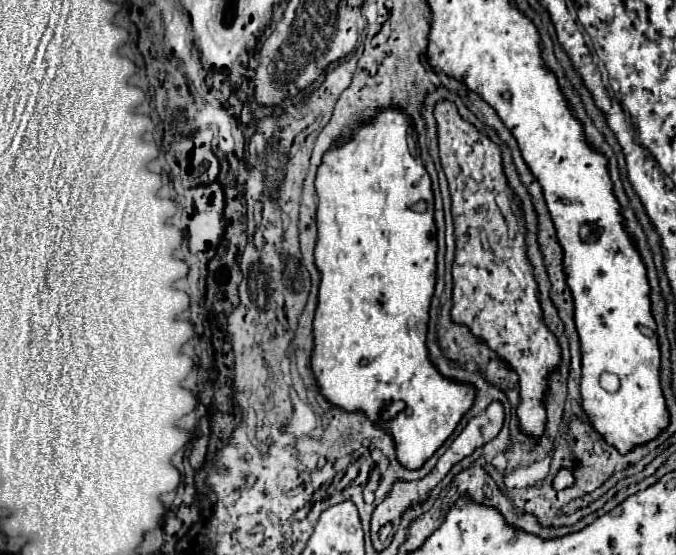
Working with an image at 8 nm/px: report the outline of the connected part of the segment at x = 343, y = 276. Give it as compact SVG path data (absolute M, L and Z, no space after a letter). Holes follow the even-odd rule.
M388 108L384 112L380 112L370 124L358 126L352 134L352 138L330 150L320 168L318 168L318 176L316 176L316 194L318 194L318 210L316 210L316 222L318 222L318 242L316 242L316 250L314 250L314 262L316 268L320 272L320 288L318 288L318 306L316 306L316 314L314 314L314 352L312 352L312 372L316 376L318 382L318 390L320 394L326 398L326 402L330 402L330 406L338 406L346 412L362 412L368 416L368 420L372 422L380 410L380 406L386 400L402 400L406 404L406 408L392 420L392 440L394 440L394 454L396 460L408 468L408 470L418 470L422 468L432 456L434 452L446 442L446 438L454 432L454 428L458 426L460 418L470 410L472 400L474 400L474 388L472 386L464 386L452 380L446 380L438 374L438 370L432 366L432 362L428 360L428 350L426 350L426 328L428 328L428 310L430 310L430 298L434 294L434 284L436 284L436 226L434 226L434 196L432 196L432 188L430 188L430 176L422 164L420 158L420 146L416 140L416 134L408 132L408 118L406 114L402 114L396 108ZM410 266L418 266L412 268L414 272L400 272L398 278L398 268L410 268Z

